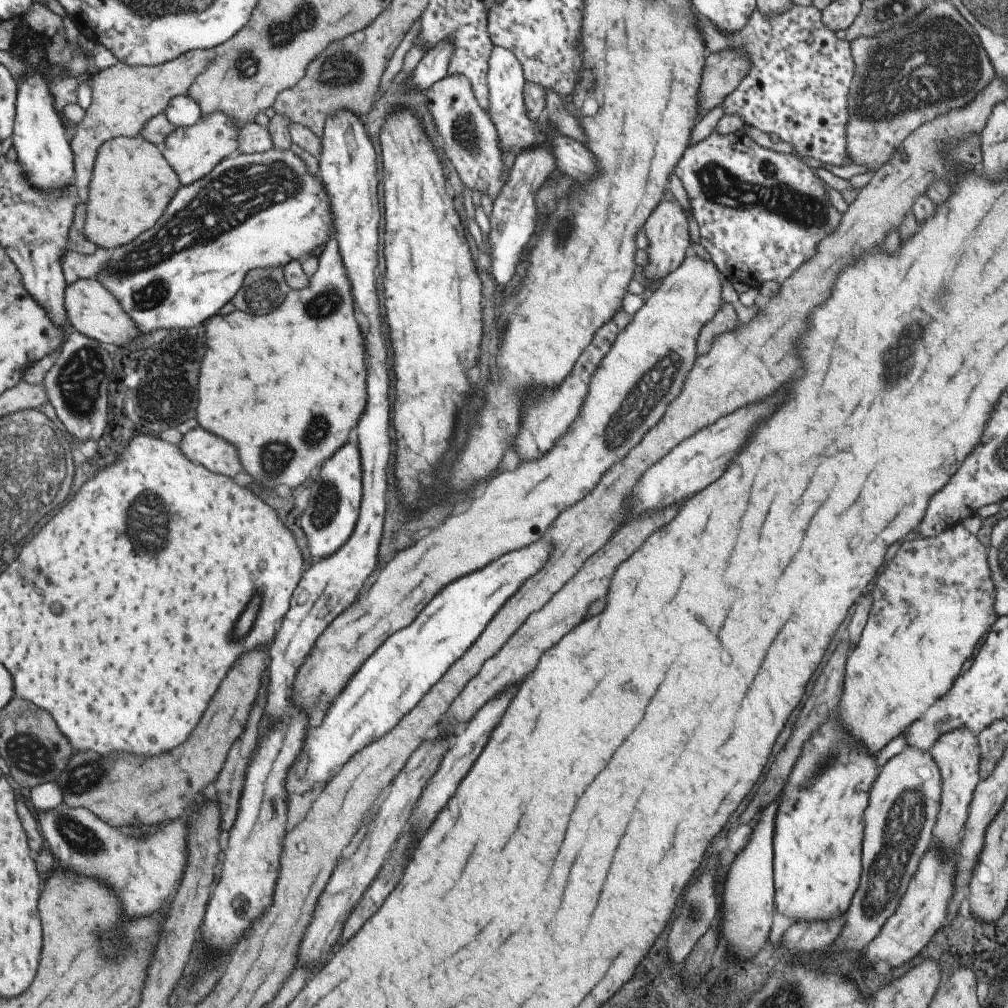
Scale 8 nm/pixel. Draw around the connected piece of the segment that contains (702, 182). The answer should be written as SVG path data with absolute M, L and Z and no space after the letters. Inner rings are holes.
M743 128L727 134L727 136L721 136L721 134L717 134L715 129L713 129L713 132L705 140L697 142L693 146L688 146L681 155L681 158L679 158L679 162L673 168L675 176L681 181L682 187L687 195L689 210L699 227L698 244L703 246L709 254L711 262L715 264L717 270L729 282L741 282L741 284L748 285L749 288L754 288L769 280L777 282L778 285L783 284L803 262L807 262L809 258L815 256L817 242L823 240L825 236L829 236L839 226L839 220L841 220L841 213L829 205L828 194L823 188L823 185L825 185L823 184L823 180L811 172L812 168L809 168L801 161L801 158L791 153L780 153L757 145L750 137L745 135Z

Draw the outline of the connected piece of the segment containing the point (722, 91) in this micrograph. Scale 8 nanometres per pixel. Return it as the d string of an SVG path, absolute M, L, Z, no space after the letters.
M743 48L707 53L697 88L697 116L722 106L723 100L737 88L749 70L749 58Z

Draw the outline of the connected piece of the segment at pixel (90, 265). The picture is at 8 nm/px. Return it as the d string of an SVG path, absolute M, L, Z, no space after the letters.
M97 247L90 255L77 254L66 249L65 254L61 256L61 270L65 284L69 286L75 280L97 280L97 274L107 264L109 255L110 250L101 247Z

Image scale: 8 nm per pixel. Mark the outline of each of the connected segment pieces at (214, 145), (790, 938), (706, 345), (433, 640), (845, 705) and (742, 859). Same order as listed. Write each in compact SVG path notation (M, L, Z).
M211 112L200 116L199 120L185 128L176 127L164 138L160 151L163 158L177 175L180 186L187 186L199 178L203 178L218 162L237 152L237 135L239 130L231 116L223 112Z
M845 913L833 920L793 923L785 930L781 942L793 954L809 956L813 948L815 948L815 952L820 952L833 944L841 932L843 920L845 920Z
M725 301L719 304L713 318L710 318L701 328L695 342L695 358L705 354L711 348L711 339L717 334L726 333L737 323L735 311Z
M542 538L531 542L525 548L511 550L511 552L499 556L497 560L487 564L483 570L471 572L471 574L447 584L439 594L433 596L433 600L425 606L425 610L421 610L421 614L417 614L417 618L409 626L405 626L403 630L391 634L361 664L361 670L357 670L357 674L353 674L353 678L349 680L345 690L331 702L331 708L323 716L321 726L305 730L303 750L305 750L307 766L305 766L301 776L297 776L295 764L291 764L287 768L287 774L285 774L287 802L293 794L303 796L303 794L311 792L315 788L315 784L325 782L329 778L329 774L337 766L344 765L355 752L365 748L369 742L381 738L383 734L387 734L399 722L399 718L403 718L425 696L425 692L445 674L445 670L477 640L477 637L483 632L483 628L487 626L497 610L515 594L515 590L525 580L529 580L535 572L539 572L543 568L549 554L551 554L551 540Z
M957 523L951 527L944 527L941 534L936 534L933 538L923 538L923 540L905 540L901 542L901 546L897 548L895 556L891 558L891 562L885 566L885 570L881 570L881 574L875 578L875 586L871 595L872 607L869 608L871 612L867 615L865 626L861 631L861 636L857 644L849 650L844 664L844 681L841 686L841 700L837 706L839 712L839 720L843 722L843 726L861 742L865 742L867 746L867 754L875 756L891 738L895 738L903 733L905 728L911 722L917 720L921 714L925 712L937 700L945 694L954 680L961 672L963 662L970 658L971 652L975 648L975 644L979 642L979 638L991 628L991 625L997 620L995 609L993 608L995 590L993 590L993 583L991 582L989 567L986 561L986 549L979 543L975 535L970 534Z
M767 804L761 812L753 832L749 834L747 846L741 854L731 862L725 884L723 884L723 920L721 920L721 936L733 954L741 958L751 958L767 940L767 932L771 928L771 918L775 912L773 906L772 879L772 840L773 822L775 822L775 804Z

